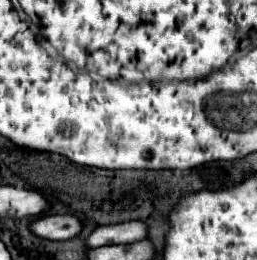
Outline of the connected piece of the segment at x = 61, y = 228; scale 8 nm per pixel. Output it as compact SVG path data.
M42 215L42 217L36 217L28 225L28 229L42 239L64 241L78 235L82 229L82 223L72 215Z

